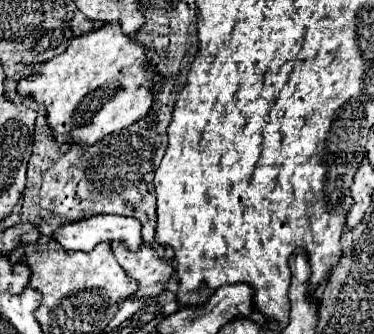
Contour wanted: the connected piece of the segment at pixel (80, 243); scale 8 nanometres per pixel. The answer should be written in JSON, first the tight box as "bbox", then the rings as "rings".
{"bbox":[53,215,141,251],"rings":[[[93,215],[61,227],[53,239],[57,239],[67,251],[91,251],[101,241],[125,241],[129,249],[141,249],[141,221],[121,215]]]}

